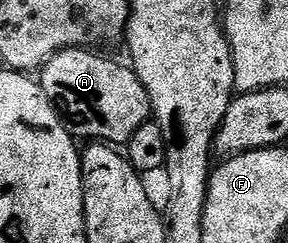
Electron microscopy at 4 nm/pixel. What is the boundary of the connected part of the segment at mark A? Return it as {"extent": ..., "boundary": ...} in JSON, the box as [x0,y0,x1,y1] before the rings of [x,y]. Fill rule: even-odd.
{"extent":[37,47,152,147],"boundary":[[[87,47],[63,49],[59,53],[54,53],[44,63],[37,80],[42,85],[47,98],[50,99],[55,112],[63,120],[63,126],[70,131],[72,137],[76,139],[84,137],[84,142],[87,143],[106,143],[123,147],[129,139],[133,139],[133,131],[137,131],[137,127],[152,120],[151,100],[141,79],[137,79],[134,69],[126,64],[118,65],[107,57],[98,57],[95,53],[98,52]]]}

